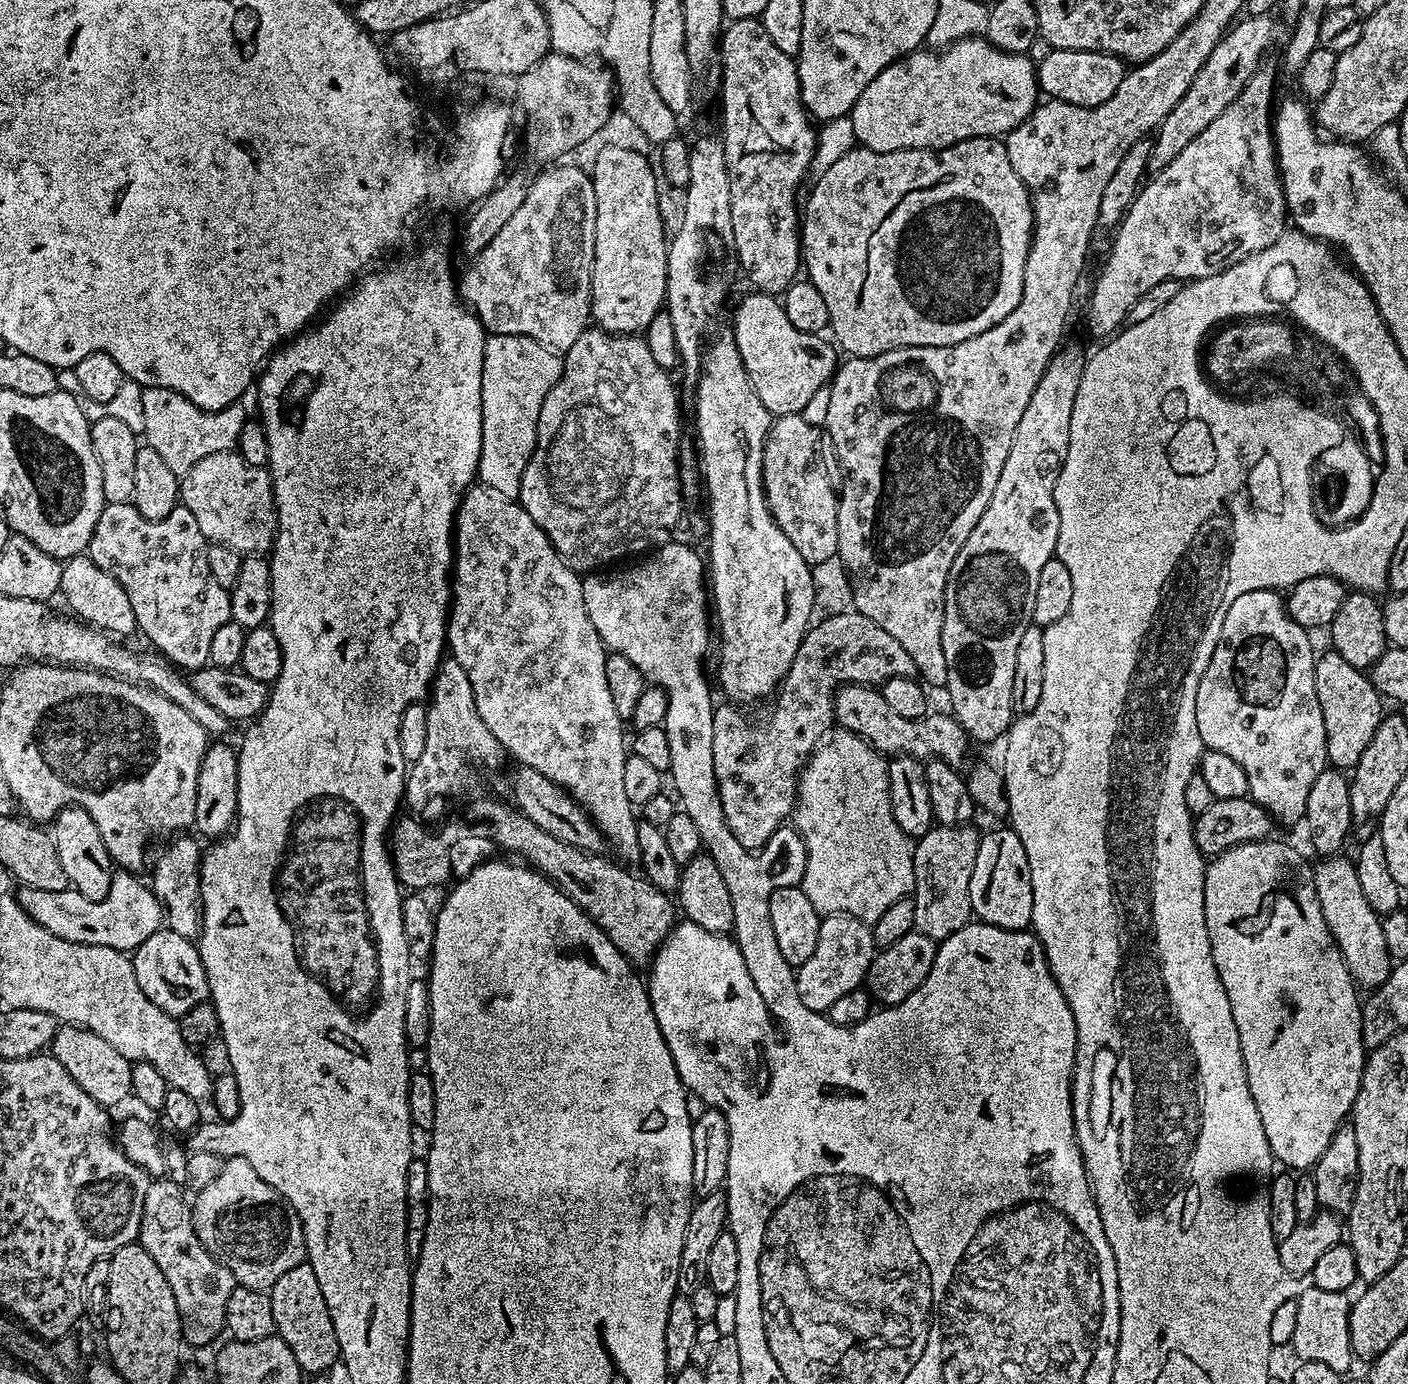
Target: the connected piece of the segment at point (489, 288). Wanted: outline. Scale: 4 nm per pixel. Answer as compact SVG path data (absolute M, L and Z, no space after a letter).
M560 162L555 166L548 166L543 169L544 172L535 181L534 179L528 185L528 193L522 202L522 206L518 206L518 210L514 210L514 214L510 218L510 222L506 222L506 226L502 226L502 230L498 230L498 234L494 234L494 238L490 238L488 245L483 248L476 256L471 257L468 269L461 275L458 280L458 291L461 301L467 307L471 308L480 320L480 325L485 333L493 336L501 336L502 334L514 334L515 336L525 336L526 338L534 338L540 344L546 345L548 348L555 350L557 353L563 354L568 351L570 346L574 346L574 342L578 342L580 335L586 331L590 324L592 314L592 267L594 266L594 238L596 237L596 203L594 202L594 186L592 185L592 177L587 171L584 172L576 164L564 164L568 162Z

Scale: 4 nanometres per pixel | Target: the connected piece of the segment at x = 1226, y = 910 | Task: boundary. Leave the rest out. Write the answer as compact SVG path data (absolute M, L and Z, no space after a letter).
M1267 838L1235 845L1216 856L1205 867L1204 913L1206 914L1206 930L1212 943L1214 966L1226 990L1226 998L1230 998L1230 1010L1234 1014L1234 1026L1238 1026L1238 1038L1246 1066L1250 1094L1254 1098L1254 1106L1258 1106L1258 1118L1262 1118L1262 1130L1266 1130L1266 1138L1270 1142L1272 1155L1279 1163L1280 1160L1284 1163L1281 1165L1285 1169L1308 1170L1320 1161L1326 1146L1330 1146L1330 1138L1340 1129L1341 1124L1349 1119L1354 1106L1354 1098L1358 1098L1366 1059L1366 1049L1362 1042L1362 1014L1360 1013L1362 1000L1361 997L1356 997L1358 985L1348 972L1340 948L1332 941L1330 930L1326 926L1326 918L1322 918L1322 906L1318 906L1318 894L1314 890L1313 865L1308 864L1307 858L1298 849L1274 839Z

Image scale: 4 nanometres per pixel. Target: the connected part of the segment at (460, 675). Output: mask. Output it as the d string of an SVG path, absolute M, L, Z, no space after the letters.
M445 658L440 661L440 669L436 672L436 678L430 685L430 699L428 704L428 717L424 720L424 745L416 756L416 761L411 761L406 772L404 783L404 800L409 813L417 817L436 816L444 808L444 796L456 796L460 792L460 776L468 772L468 768L496 768L503 760L506 760L506 749L490 734L490 726L482 722L482 714L476 709L474 698L474 686L470 686L470 678L466 678L466 670L458 661Z

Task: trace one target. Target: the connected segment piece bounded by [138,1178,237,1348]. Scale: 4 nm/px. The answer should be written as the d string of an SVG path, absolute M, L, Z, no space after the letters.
M156 1178L148 1185L146 1202L142 1206L138 1242L146 1254L158 1262L158 1270L162 1270L166 1282L170 1282L170 1290L174 1290L183 1343L200 1348L210 1343L219 1332L225 1331L226 1301L232 1289L237 1287L237 1282L231 1270L214 1259L206 1246L202 1246L192 1225L189 1201L184 1201L185 1189L168 1179Z

